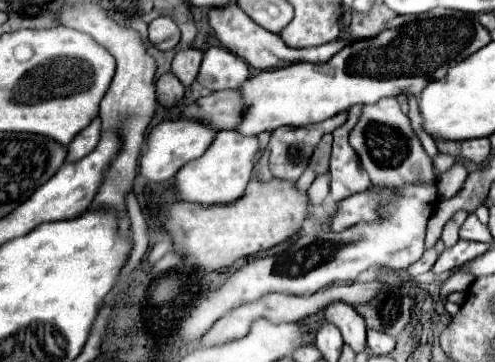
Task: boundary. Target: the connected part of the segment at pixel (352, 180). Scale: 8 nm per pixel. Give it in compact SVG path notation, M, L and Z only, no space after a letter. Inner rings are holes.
M363 104L353 106L349 110L349 120L333 132L333 152L331 152L329 172L331 172L331 198L335 202L355 192L363 192L371 186L367 172L361 170L357 152L349 144L349 132L359 122L361 112Z

